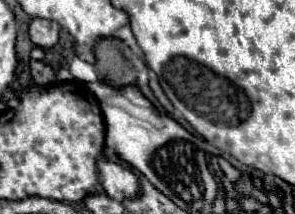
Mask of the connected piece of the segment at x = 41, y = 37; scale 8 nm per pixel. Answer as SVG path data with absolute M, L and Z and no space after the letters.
M33 19L29 25L29 37L33 45L41 49L51 49L59 41L59 25L47 19Z

